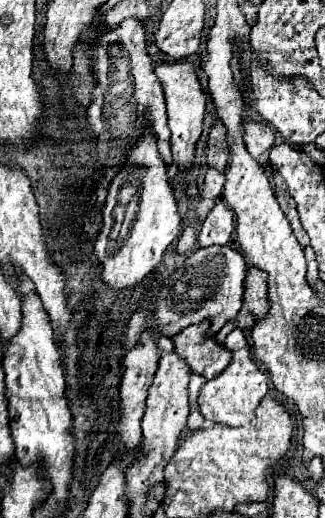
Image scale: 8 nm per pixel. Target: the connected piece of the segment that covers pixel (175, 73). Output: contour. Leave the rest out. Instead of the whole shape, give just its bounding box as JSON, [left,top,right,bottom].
[155,62,207,174]

